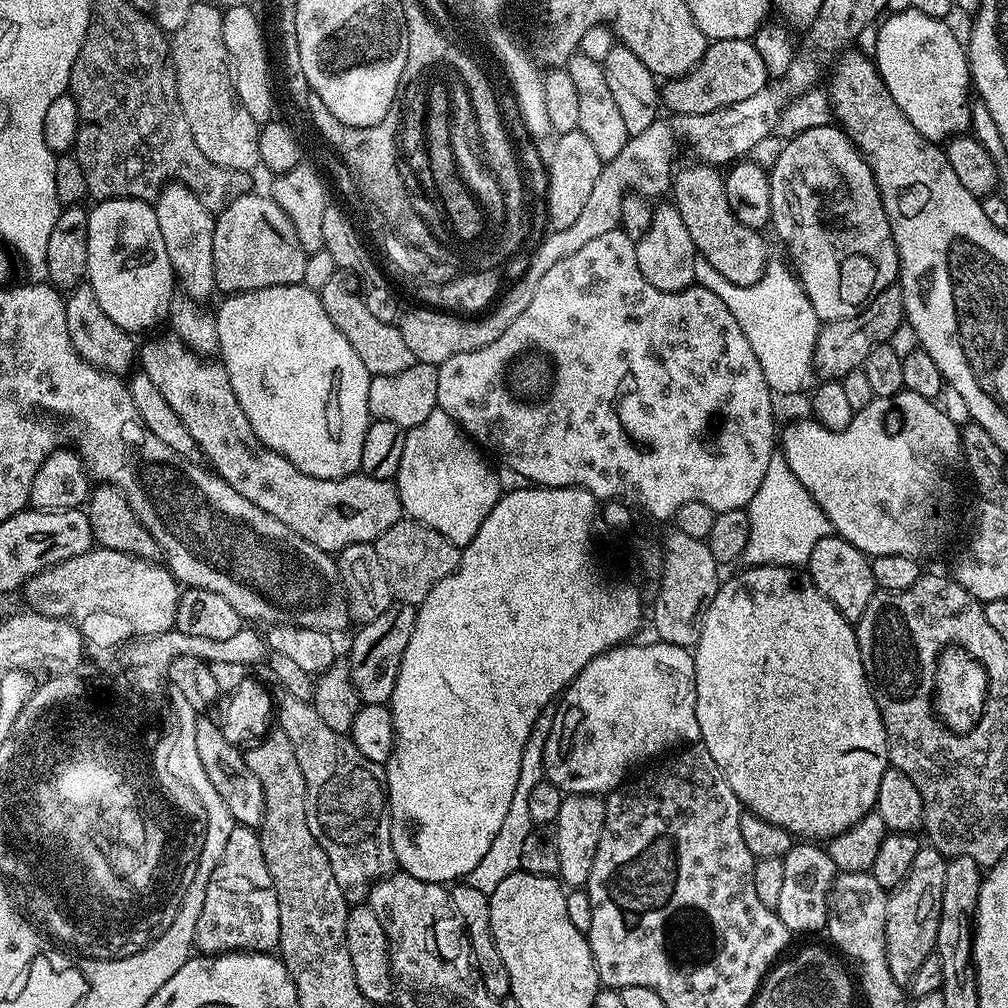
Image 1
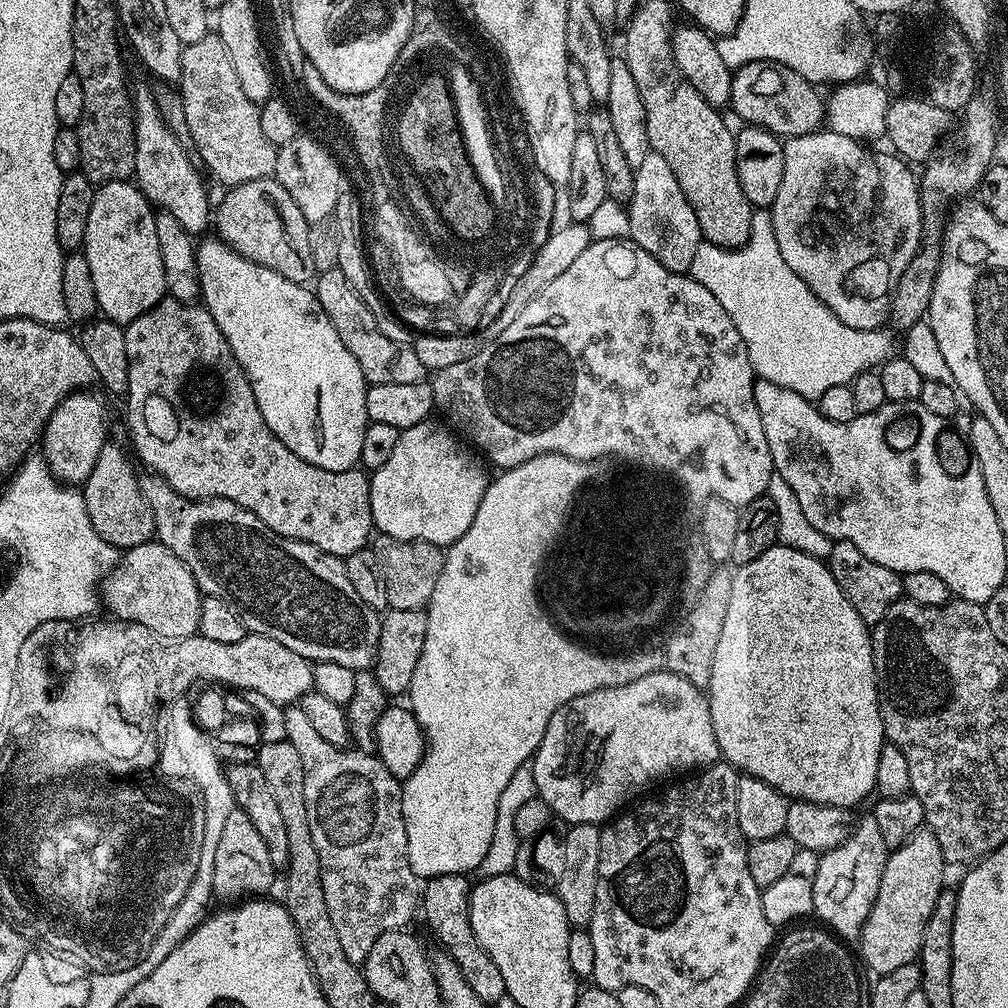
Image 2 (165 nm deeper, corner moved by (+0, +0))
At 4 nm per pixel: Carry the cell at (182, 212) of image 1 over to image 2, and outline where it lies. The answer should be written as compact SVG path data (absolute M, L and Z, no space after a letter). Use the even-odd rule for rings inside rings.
M140 86L133 89L131 98L132 129L136 139L134 173L136 187L157 209L174 214L182 230L193 234L206 231L210 228L210 204L208 208L208 192L204 189L203 178L200 177L201 169L197 167L193 157L184 149L182 142L178 142L178 138L164 121L157 95L154 92L152 94L150 89Z

